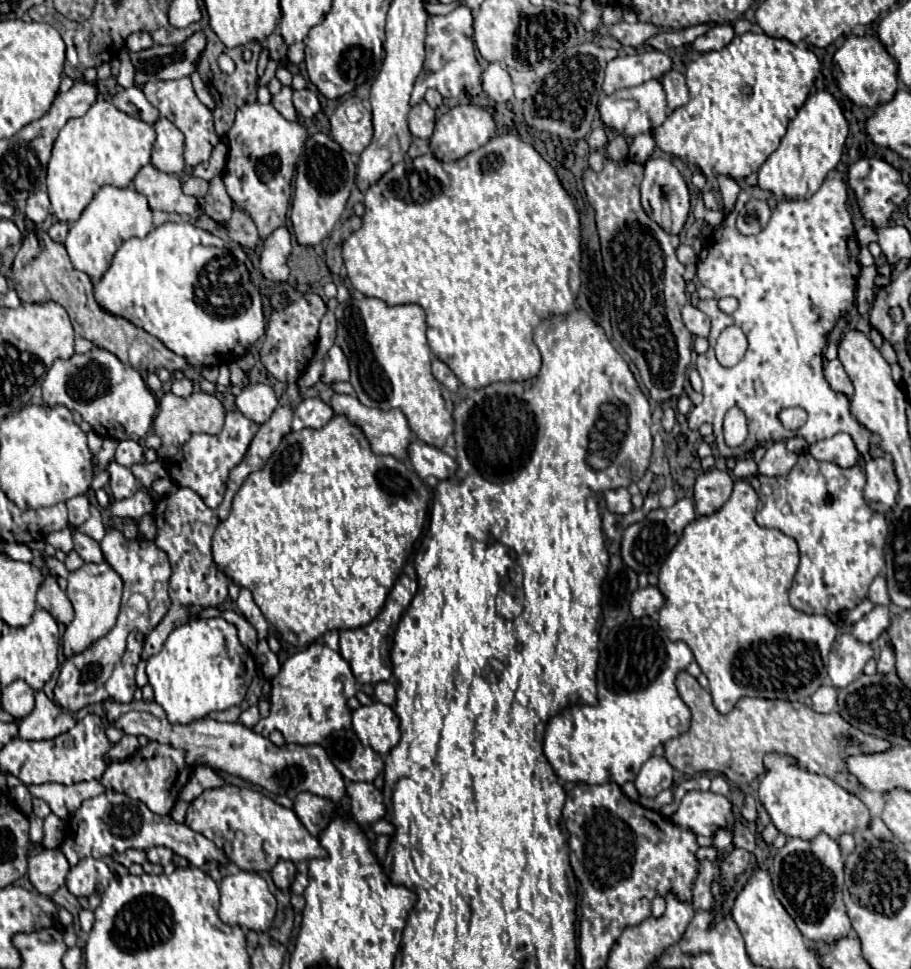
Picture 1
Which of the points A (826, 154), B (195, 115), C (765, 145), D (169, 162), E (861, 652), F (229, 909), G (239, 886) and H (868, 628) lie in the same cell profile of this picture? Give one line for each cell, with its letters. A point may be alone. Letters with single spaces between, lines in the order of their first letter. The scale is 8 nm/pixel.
A
B
C
D
E
F G
H

